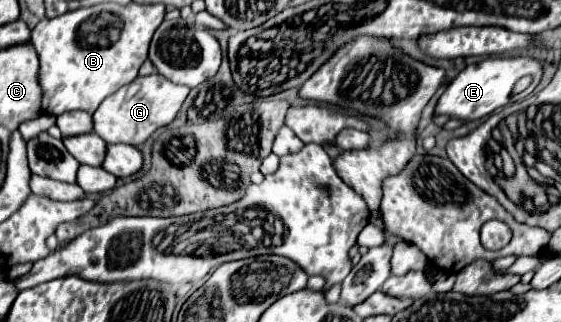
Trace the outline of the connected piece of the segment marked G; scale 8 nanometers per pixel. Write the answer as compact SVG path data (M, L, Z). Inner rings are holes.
M154 72L150 76L138 76L136 80L132 80L130 84L122 86L118 92L114 92L112 96L108 96L98 110L94 112L94 132L106 140L108 144L132 144L132 146L140 146L144 144L158 128L168 126L176 114L180 112L186 96L188 96L190 88L188 86L180 86L174 82L168 82L162 74Z

